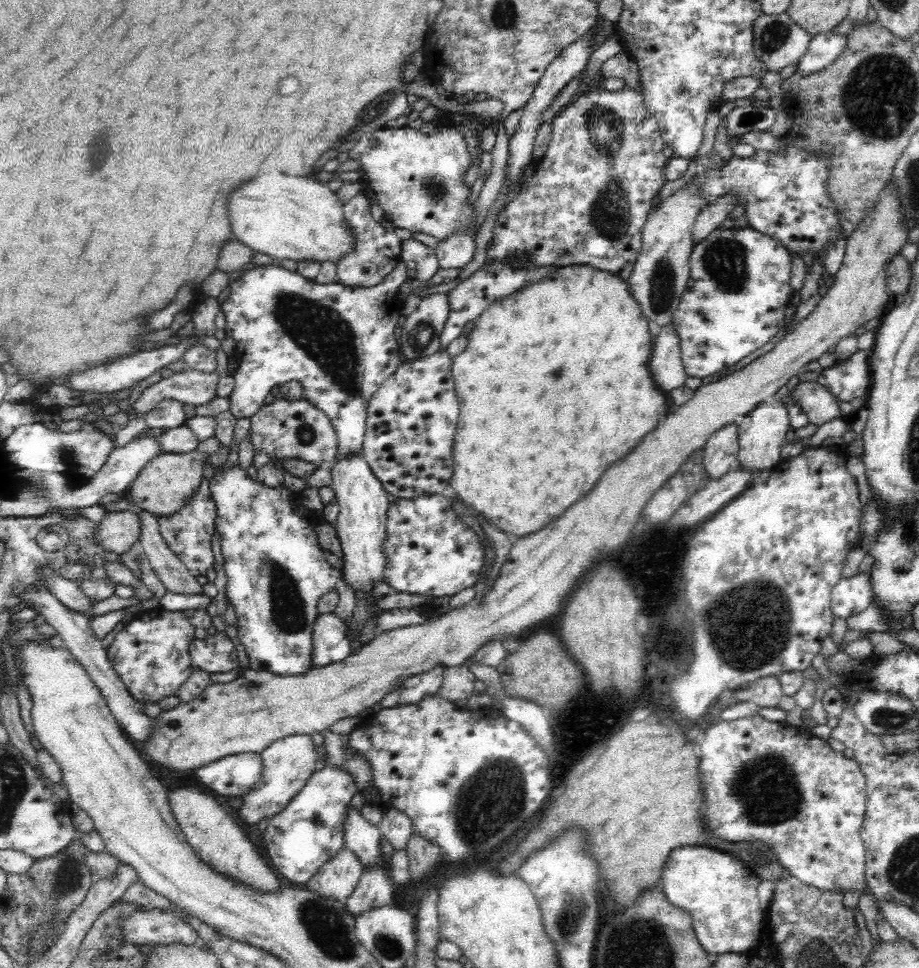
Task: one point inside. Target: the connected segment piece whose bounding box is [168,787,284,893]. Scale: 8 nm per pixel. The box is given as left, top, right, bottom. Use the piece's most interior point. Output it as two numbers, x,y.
220,843

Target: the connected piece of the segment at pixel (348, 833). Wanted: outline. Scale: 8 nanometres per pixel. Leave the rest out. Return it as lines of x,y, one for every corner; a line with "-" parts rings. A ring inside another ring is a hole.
350,808
344,825
345,847
362,863
362,870
373,869
385,858
381,854
379,827
368,823
361,813

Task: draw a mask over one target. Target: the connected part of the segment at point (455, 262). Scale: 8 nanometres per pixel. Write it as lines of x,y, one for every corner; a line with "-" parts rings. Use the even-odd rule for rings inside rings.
470,229
454,233
445,241
437,243
435,250
438,259
438,269
460,270
466,266
474,256
476,243

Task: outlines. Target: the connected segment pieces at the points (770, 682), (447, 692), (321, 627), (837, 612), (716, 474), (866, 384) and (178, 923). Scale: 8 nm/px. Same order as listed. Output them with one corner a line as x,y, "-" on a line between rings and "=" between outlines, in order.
768,676
749,683
746,690
739,688
733,696
743,704
752,702
760,708
778,708
784,694
779,678
=
465,665
452,667
444,674
439,697
455,704
461,700
466,701
474,694
474,682
474,674
=
334,613
321,614
315,622
311,662
313,668
341,662
352,654
346,626
=
865,573
844,578
831,590
830,608
835,618
850,618
860,614
872,603
870,577
=
736,423
721,427
705,442
702,448
702,465
707,481
715,481
723,477
737,464
739,452
=
858,349
842,364
821,367
816,383
826,387
840,403
866,398
871,389
870,357
870,350
=
144,908
128,917
119,930
128,942
153,946
199,945
197,932
180,916
161,912
158,908

